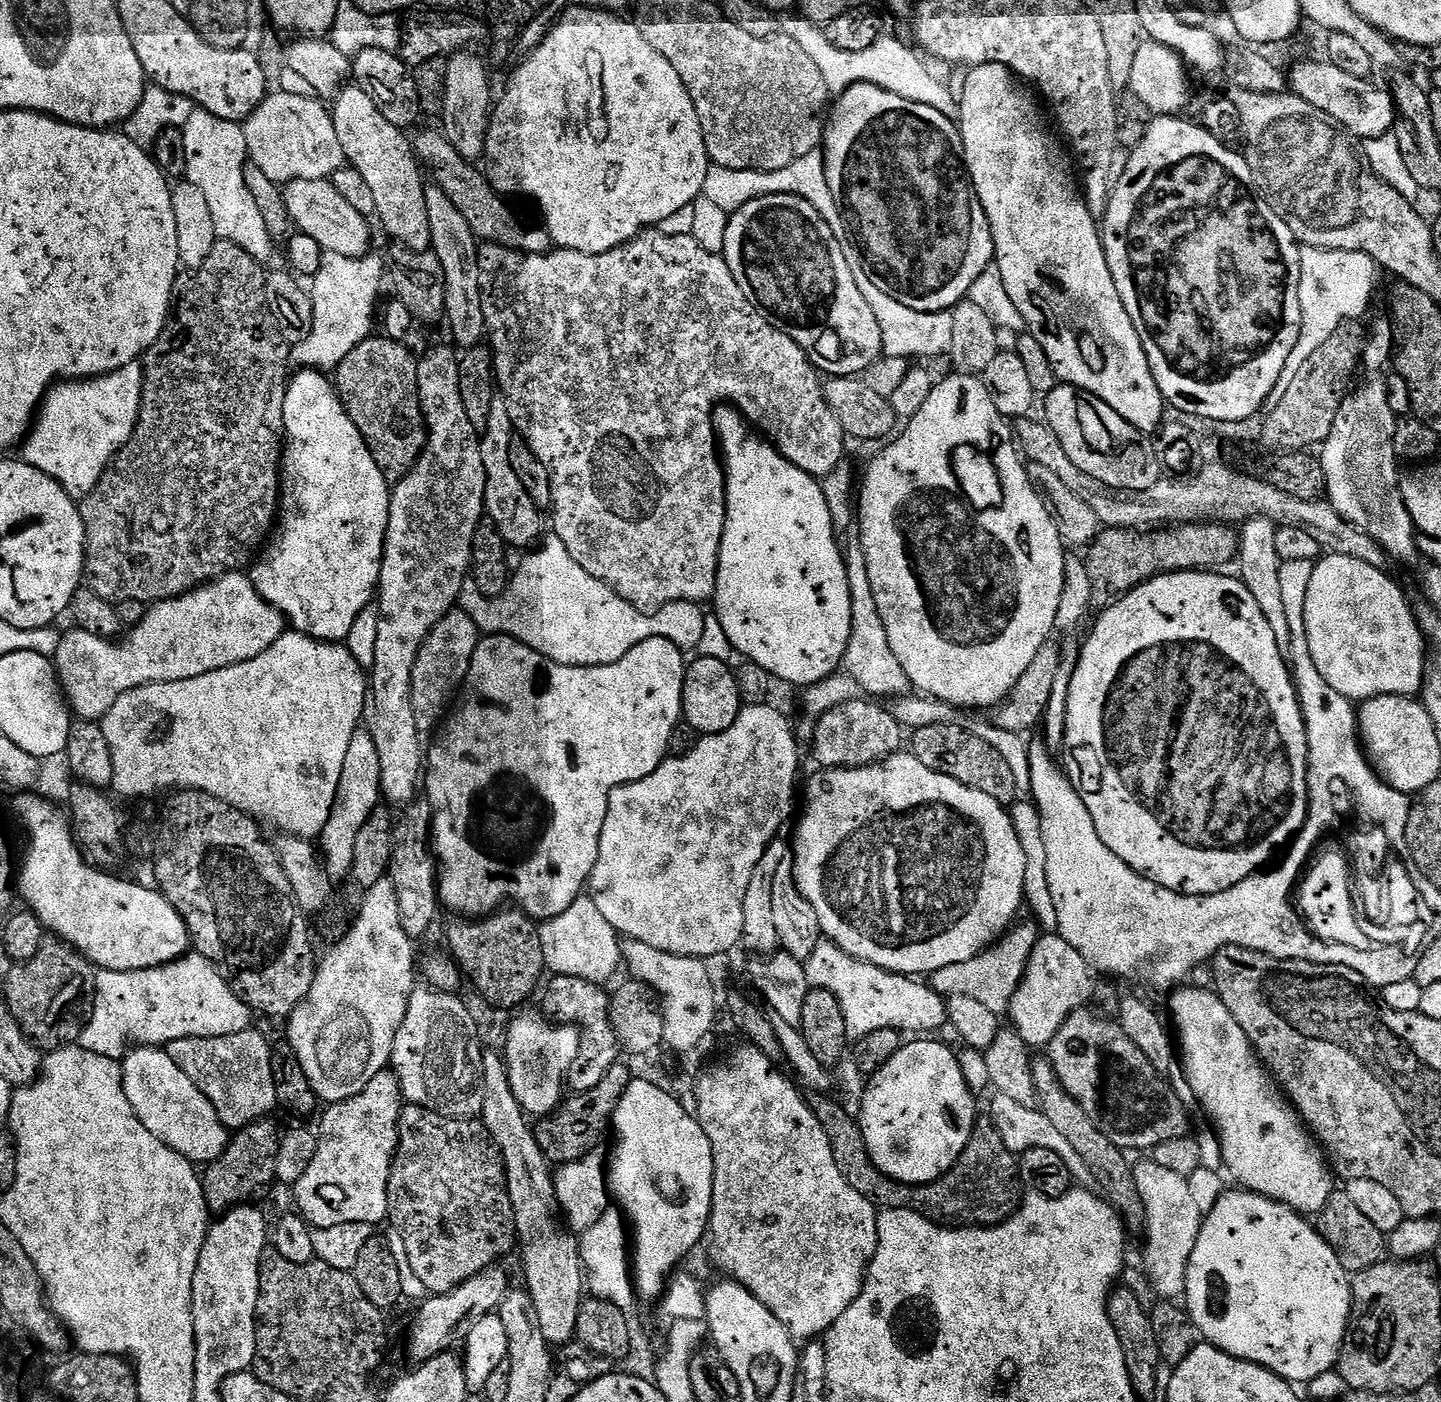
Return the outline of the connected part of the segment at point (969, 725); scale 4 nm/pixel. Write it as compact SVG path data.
M905 694L899 696L895 699L893 712L896 716L896 720L899 721L901 725L908 730L915 730L918 728L925 728L926 726L932 725L946 725L946 726L961 726L962 729L966 730L970 734L974 734L975 737L982 739L984 742L989 742L1000 754L1002 754L1002 758L1010 762L1010 770L1014 773L1014 778L1016 782L1017 791L1019 793L1027 793L1031 788L1030 782L1030 760L1029 760L1029 739L1025 733L1014 732L1010 730L1003 729L998 726L993 721L986 721L982 718L978 718L976 714L970 713L965 709L961 709L954 704L950 704L945 702L942 699L936 699L933 696L924 696L922 694L916 694L916 697L912 698L912 695Z

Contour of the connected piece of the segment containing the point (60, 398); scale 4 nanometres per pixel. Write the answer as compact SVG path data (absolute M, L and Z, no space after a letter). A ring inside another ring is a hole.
M133 362L105 376L66 380L49 388L23 441L22 459L47 473L74 498L93 492L116 453L131 438L144 400L144 370Z

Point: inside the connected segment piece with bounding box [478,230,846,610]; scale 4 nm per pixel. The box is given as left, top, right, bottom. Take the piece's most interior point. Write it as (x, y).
(619, 360)

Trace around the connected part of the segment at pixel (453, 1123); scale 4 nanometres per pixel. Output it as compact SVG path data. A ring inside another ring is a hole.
M409 1103L400 1114L400 1145L396 1147L396 1158L392 1162L392 1178L389 1184L390 1200L394 1205L394 1216L398 1230L404 1235L406 1250L408 1251L408 1262L411 1271L420 1275L420 1280L432 1294L448 1292L452 1288L457 1288L462 1282L474 1278L474 1274L493 1267L497 1263L499 1256L504 1256L512 1248L512 1243L516 1240L516 1212L517 1205L514 1203L508 1182L508 1174L504 1165L503 1155L494 1143L492 1133L479 1119L457 1118L445 1116L442 1112L435 1112L429 1108L424 1108L420 1104Z

